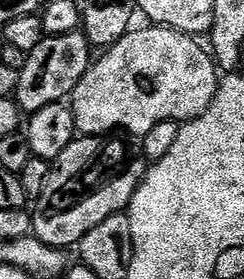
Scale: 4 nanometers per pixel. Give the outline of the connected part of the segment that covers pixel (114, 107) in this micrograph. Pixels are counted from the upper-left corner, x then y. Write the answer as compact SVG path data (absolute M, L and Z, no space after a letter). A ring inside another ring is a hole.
M145 25L132 29L127 35L105 53L91 62L84 73L80 85L76 85L68 100L79 132L86 135L106 135L127 131L130 135L141 137L148 129L156 129L160 121L189 121L203 115L210 107L214 94L218 91L220 71L211 52L201 47L199 40L192 35L173 31L171 27Z

